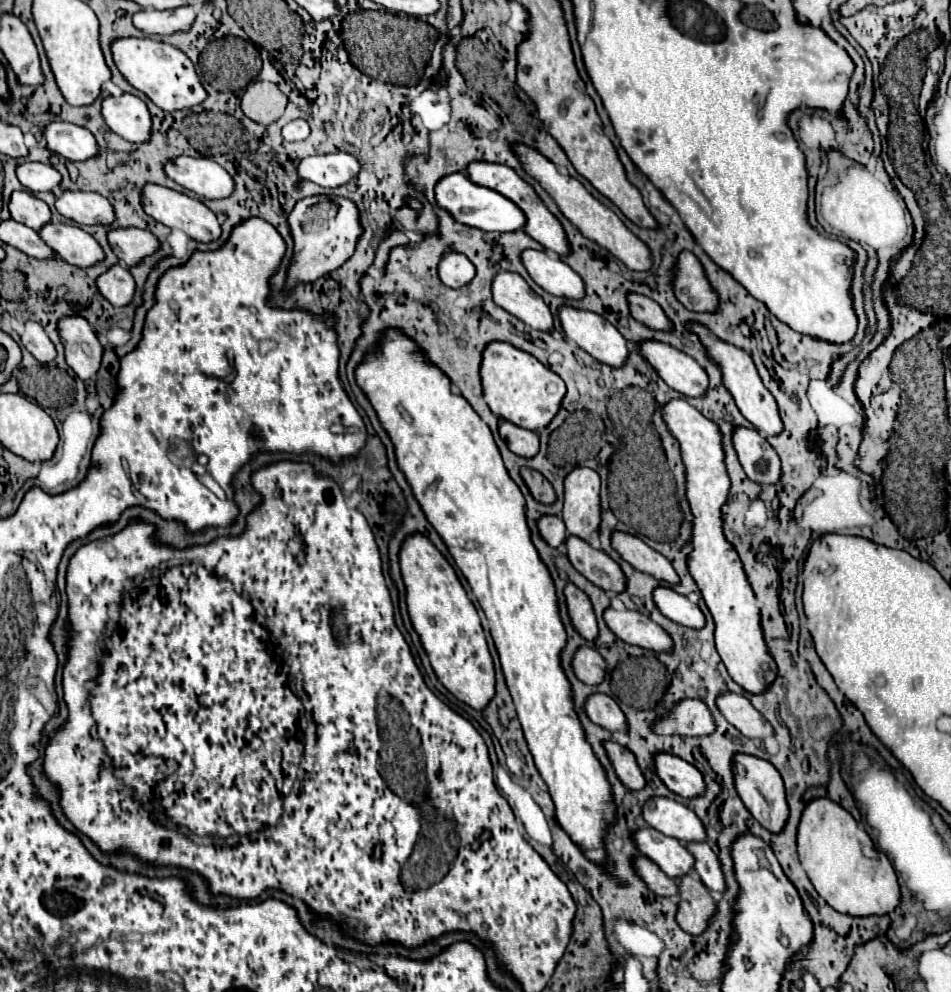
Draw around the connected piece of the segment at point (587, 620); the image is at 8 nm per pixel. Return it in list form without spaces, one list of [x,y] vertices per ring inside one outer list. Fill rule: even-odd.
[[[572,583],[566,585],[564,593],[566,593],[566,601],[568,601],[568,613],[570,613],[570,619],[576,627],[576,631],[586,641],[592,643],[598,637],[598,623],[596,623],[596,615],[594,615],[592,603],[590,603],[590,597]]]

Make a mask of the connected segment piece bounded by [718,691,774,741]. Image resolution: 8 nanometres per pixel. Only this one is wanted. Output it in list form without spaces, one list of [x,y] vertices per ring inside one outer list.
[[[724,693],[718,697],[718,707],[724,713],[724,717],[744,735],[750,739],[760,739],[764,741],[766,737],[774,735],[772,725],[760,715],[752,703],[736,693]]]

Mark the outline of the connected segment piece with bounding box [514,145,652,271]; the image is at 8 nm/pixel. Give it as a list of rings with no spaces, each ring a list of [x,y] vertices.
[[[516,145],[514,151],[516,151],[516,155],[520,155],[520,161],[524,163],[524,169],[526,169],[532,177],[536,177],[536,179],[540,181],[540,185],[554,197],[554,201],[558,203],[560,211],[562,211],[572,223],[576,223],[576,227],[582,231],[584,237],[592,239],[594,243],[600,243],[600,247],[608,249],[612,255],[616,255],[616,257],[618,257],[628,269],[632,269],[632,271],[648,271],[648,269],[652,267],[652,253],[650,253],[648,245],[646,245],[642,239],[638,239],[638,237],[620,221],[620,217],[618,217],[610,207],[602,205],[598,199],[594,199],[594,197],[590,195],[590,191],[586,191],[586,187],[584,187],[578,179],[574,179],[574,177],[570,177],[570,175],[560,175],[558,169],[556,169],[556,165],[554,165],[552,161],[544,159],[538,151],[532,151],[530,147],[520,147],[520,145]]]

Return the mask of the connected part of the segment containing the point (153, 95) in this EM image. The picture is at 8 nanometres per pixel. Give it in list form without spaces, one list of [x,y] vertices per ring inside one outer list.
[[[116,39],[112,43],[114,61],[120,73],[134,85],[138,91],[146,93],[154,105],[164,111],[176,109],[192,109],[194,105],[202,105],[208,97],[200,75],[196,73],[194,63],[176,47],[152,39]]]

